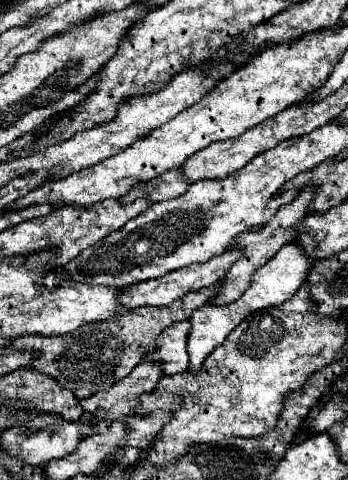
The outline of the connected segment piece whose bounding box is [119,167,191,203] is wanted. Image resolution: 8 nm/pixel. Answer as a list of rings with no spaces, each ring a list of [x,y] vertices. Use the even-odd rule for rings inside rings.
[[[181,167],[167,171],[165,175],[145,181],[145,183],[137,183],[137,187],[133,187],[125,197],[121,197],[121,203],[131,203],[137,197],[151,197],[153,203],[155,201],[167,201],[173,197],[183,195],[189,189],[191,183],[185,183],[185,179],[181,179]]]

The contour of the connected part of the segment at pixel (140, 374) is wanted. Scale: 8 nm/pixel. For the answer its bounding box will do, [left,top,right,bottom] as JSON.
[81,363,161,423]

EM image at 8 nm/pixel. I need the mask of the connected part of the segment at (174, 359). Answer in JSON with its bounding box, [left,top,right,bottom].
[147,321,191,375]

